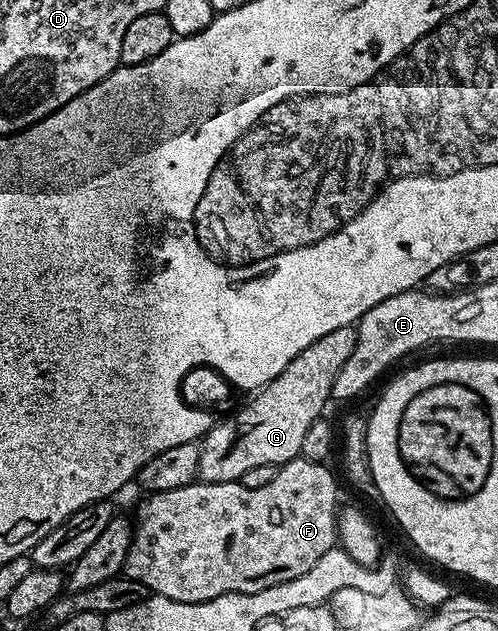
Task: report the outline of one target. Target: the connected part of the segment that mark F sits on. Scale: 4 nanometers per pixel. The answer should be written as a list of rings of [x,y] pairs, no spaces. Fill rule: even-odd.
[[[300,457],[280,464],[276,468],[274,476],[267,485],[259,489],[245,488],[240,481],[235,483],[203,483],[194,481],[185,487],[164,491],[150,498],[150,503],[141,511],[141,520],[135,523],[133,532],[133,544],[129,546],[129,552],[125,555],[123,575],[126,579],[134,579],[143,585],[147,585],[150,593],[162,595],[171,601],[183,601],[184,603],[202,603],[211,601],[220,595],[227,593],[255,593],[259,589],[271,589],[271,585],[279,585],[283,581],[291,581],[295,577],[303,577],[323,553],[334,550],[337,543],[337,479],[328,471],[325,463],[316,463],[310,459]]]

